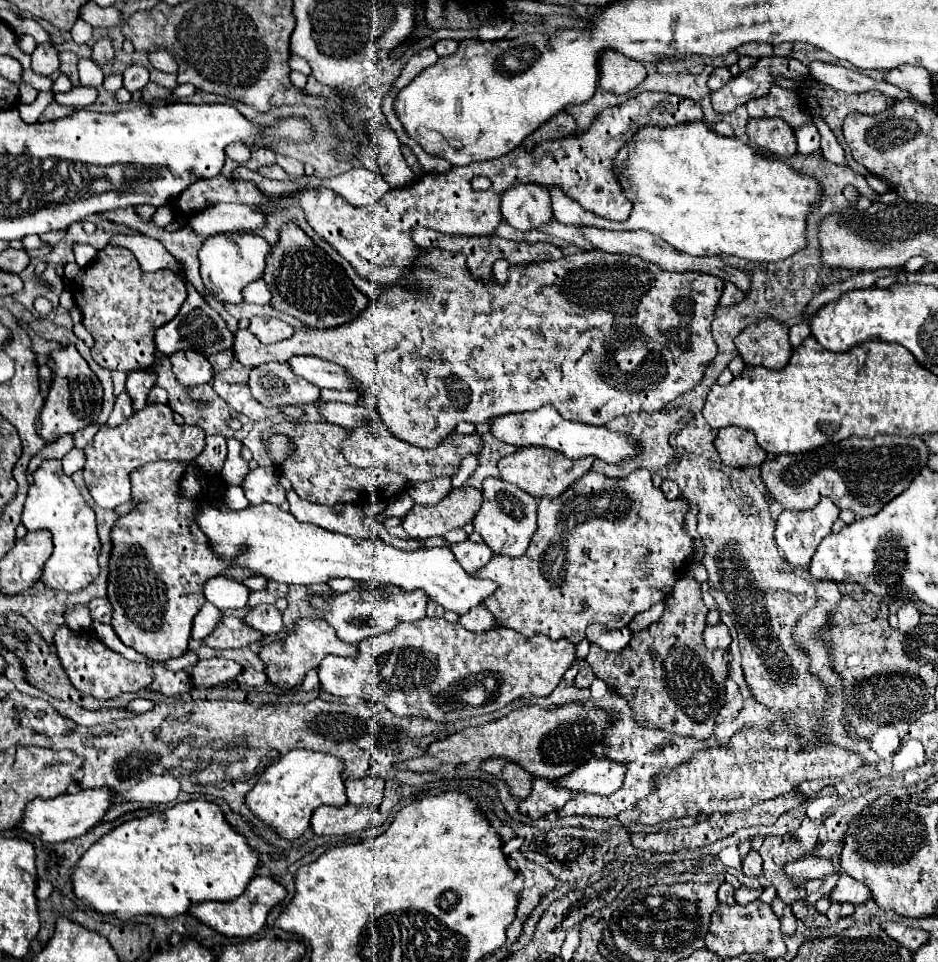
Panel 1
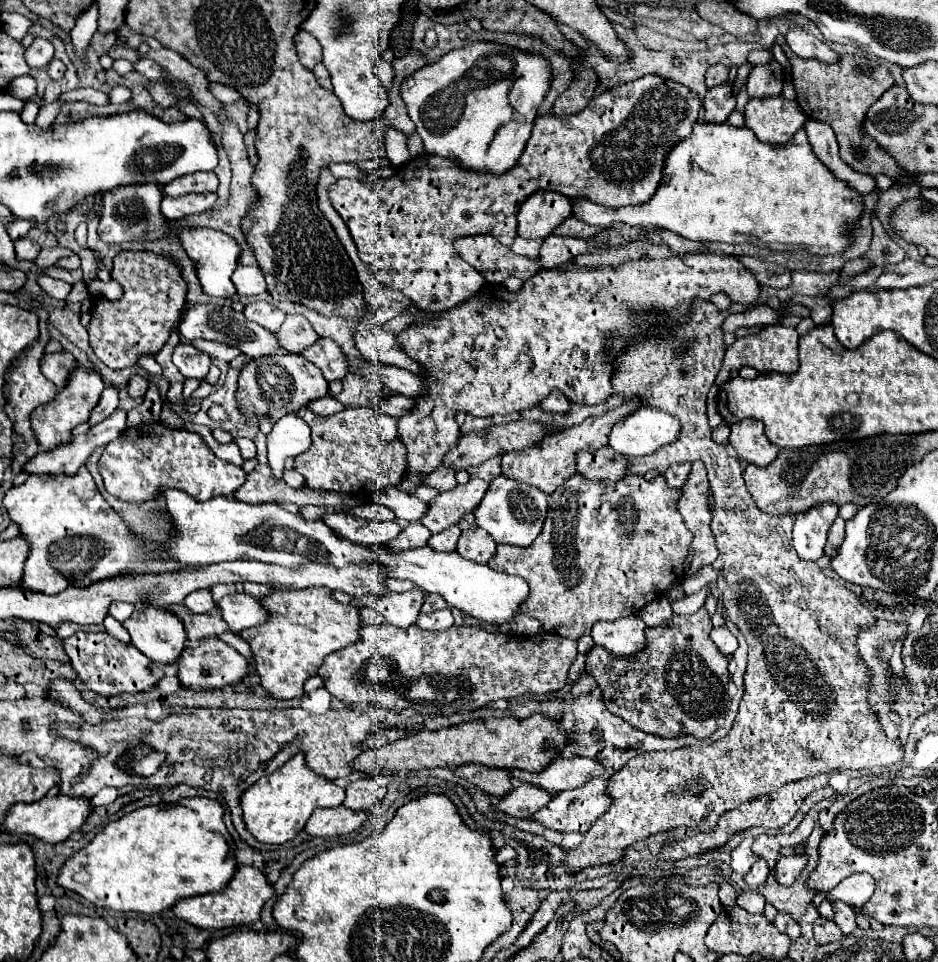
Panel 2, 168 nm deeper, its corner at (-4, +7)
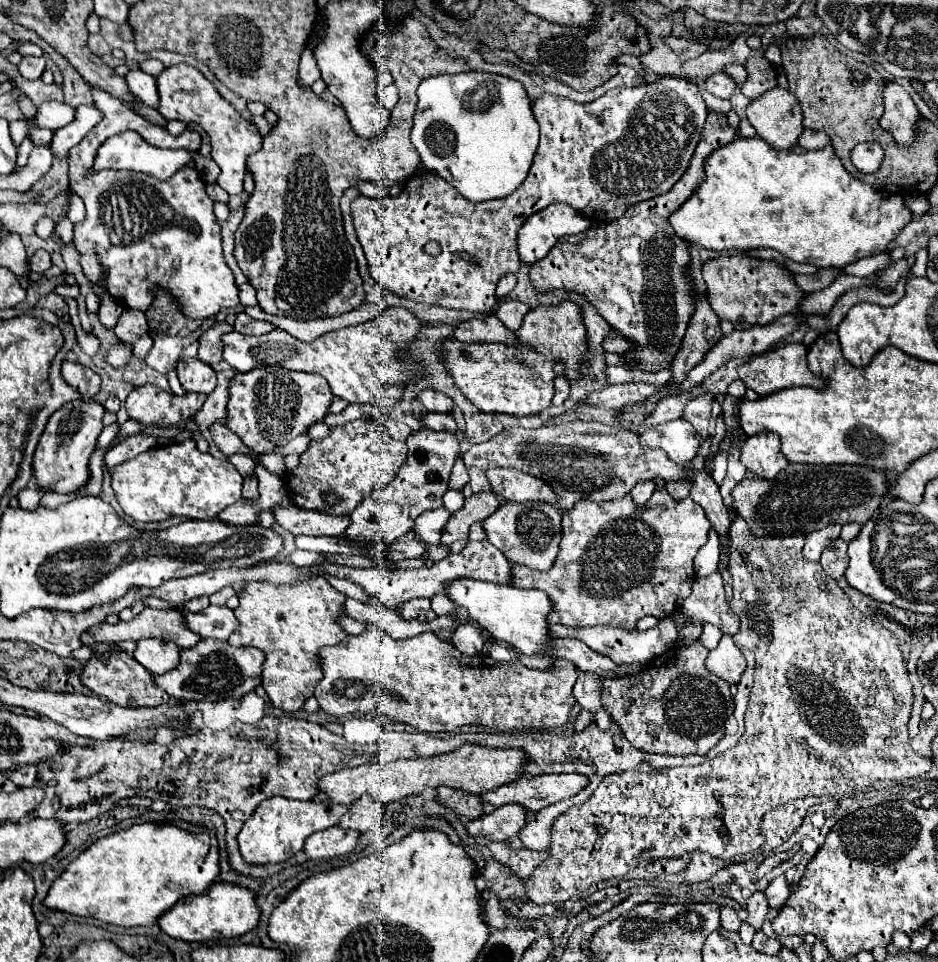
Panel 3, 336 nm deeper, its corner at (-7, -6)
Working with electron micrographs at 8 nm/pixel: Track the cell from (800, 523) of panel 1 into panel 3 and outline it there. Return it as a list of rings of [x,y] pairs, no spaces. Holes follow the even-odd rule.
[[[834,523],[834,525],[828,525],[828,527],[824,527],[824,529],[818,529],[818,531],[808,533],[808,535],[806,535],[806,545],[804,545],[804,549],[802,549],[804,559],[806,559],[806,561],[818,561],[820,555],[822,555],[822,551],[824,551],[834,539],[838,539],[840,529],[842,529],[842,525]]]

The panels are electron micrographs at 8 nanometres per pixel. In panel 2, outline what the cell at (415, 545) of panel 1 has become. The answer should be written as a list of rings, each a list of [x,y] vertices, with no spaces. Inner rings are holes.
[[[257,464],[253,472],[247,474],[247,480],[241,488],[235,490],[235,498],[245,504],[261,504],[261,502],[293,502],[297,506],[359,506],[357,496],[345,496],[337,492],[317,492],[307,486],[289,488],[285,482],[279,482],[269,464]]]

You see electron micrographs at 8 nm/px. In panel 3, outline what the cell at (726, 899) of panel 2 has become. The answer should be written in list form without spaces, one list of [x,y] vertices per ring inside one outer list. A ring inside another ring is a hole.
[[[722,907],[720,909],[720,919],[722,919],[722,927],[728,931],[740,931],[742,921],[738,919],[738,913],[732,907]]]

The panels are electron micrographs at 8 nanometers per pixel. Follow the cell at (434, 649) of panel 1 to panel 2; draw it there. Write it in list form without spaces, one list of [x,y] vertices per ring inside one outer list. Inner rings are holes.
[[[383,624],[383,626],[361,626],[359,640],[329,654],[321,668],[319,676],[323,678],[323,688],[339,698],[345,704],[377,704],[393,712],[403,708],[415,708],[419,714],[457,714],[473,712],[487,706],[493,700],[513,700],[527,694],[549,694],[557,692],[567,682],[569,666],[577,656],[577,642],[567,640],[557,634],[549,634],[541,644],[531,644],[525,638],[507,636],[507,634],[489,634],[473,626],[451,626],[441,632],[421,630],[411,626],[407,630]],[[367,664],[391,664],[391,676],[385,684],[375,684],[365,680],[363,670]]]

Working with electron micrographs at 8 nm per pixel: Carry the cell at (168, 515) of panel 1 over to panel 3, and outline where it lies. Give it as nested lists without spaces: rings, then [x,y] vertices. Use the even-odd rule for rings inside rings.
[[[140,639],[136,641],[134,659],[144,665],[152,675],[164,675],[170,669],[178,667],[180,649],[162,639]]]

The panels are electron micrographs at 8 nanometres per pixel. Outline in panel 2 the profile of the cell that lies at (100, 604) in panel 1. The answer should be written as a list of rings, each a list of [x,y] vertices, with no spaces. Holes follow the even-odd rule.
[[[115,602],[115,604],[111,604],[109,614],[111,614],[115,620],[125,622],[125,620],[133,614],[133,610],[135,610],[135,606],[133,606],[133,604],[127,604],[127,602]]]

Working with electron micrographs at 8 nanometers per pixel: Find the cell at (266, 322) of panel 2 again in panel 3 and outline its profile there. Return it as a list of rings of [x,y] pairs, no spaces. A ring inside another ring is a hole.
[[[244,311],[236,315],[236,323],[234,323],[234,329],[244,333],[244,335],[264,335],[264,333],[270,333],[272,329],[276,329],[272,323],[268,321],[258,321],[258,319],[252,319],[248,317]]]

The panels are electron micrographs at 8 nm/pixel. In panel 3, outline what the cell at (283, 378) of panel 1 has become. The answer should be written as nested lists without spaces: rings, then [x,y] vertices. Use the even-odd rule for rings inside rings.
[[[260,367],[248,373],[236,373],[232,377],[226,425],[246,447],[258,455],[272,453],[274,447],[286,445],[294,437],[306,433],[312,423],[322,421],[330,403],[332,393],[324,377],[288,371],[282,367]]]

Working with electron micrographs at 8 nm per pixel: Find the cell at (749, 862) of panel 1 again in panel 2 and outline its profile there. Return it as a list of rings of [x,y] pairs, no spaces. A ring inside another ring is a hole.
[[[757,860],[755,864],[753,864],[753,868],[751,868],[751,872],[745,876],[745,882],[747,882],[747,886],[761,886],[761,884],[765,884],[767,882],[767,876],[769,876],[769,868],[767,868],[767,862],[763,862],[763,860]]]

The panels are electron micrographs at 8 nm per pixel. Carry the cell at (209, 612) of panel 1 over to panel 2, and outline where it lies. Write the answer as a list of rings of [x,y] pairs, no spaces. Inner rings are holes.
[[[195,590],[195,592],[191,592],[191,594],[185,598],[185,606],[187,606],[191,612],[195,612],[195,614],[209,612],[211,608],[215,608],[211,590]]]

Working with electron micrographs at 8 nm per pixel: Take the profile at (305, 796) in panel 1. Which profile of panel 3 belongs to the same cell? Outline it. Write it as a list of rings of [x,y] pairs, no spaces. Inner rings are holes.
[[[270,797],[262,801],[250,819],[242,825],[238,833],[240,853],[246,863],[266,865],[266,863],[280,863],[302,851],[304,841],[308,835],[338,825],[340,817],[348,811],[346,805],[340,803],[316,803],[316,801],[296,801],[286,797]]]

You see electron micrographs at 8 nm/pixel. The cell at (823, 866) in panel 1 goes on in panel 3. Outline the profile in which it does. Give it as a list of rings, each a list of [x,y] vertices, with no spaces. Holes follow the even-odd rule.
[[[784,875],[776,877],[768,887],[766,887],[766,897],[768,897],[768,905],[770,909],[778,909],[784,905],[784,901],[790,897],[790,883],[786,881]]]

